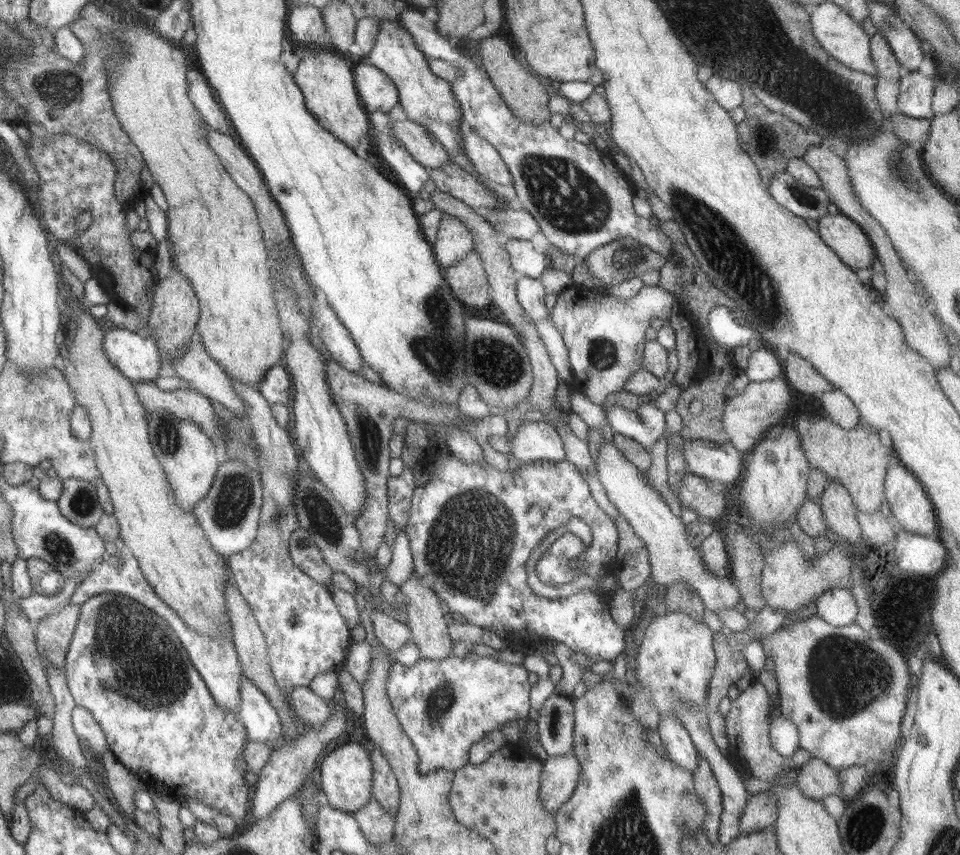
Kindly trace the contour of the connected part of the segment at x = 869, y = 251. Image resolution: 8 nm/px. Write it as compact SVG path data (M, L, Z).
M841 213L818 220L819 238L840 257L852 271L870 269L876 257L872 242L864 230Z

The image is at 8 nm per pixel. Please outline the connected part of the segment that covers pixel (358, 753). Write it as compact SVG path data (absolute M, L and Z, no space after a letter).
M342 742L333 752L322 758L320 764L320 788L327 796L332 808L345 813L354 814L366 806L372 799L372 767L368 750L358 742Z

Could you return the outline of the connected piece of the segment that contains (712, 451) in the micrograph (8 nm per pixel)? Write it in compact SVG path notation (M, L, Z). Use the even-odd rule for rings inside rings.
M684 440L683 455L689 472L708 480L735 483L743 471L743 452L730 442Z

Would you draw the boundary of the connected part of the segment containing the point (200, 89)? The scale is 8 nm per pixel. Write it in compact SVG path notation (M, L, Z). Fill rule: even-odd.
M196 70L188 72L187 79L190 81L190 97L198 109L199 114L210 126L218 132L227 133L231 137L236 137L236 130L232 126L226 111L217 99L215 90L208 86L206 77Z

